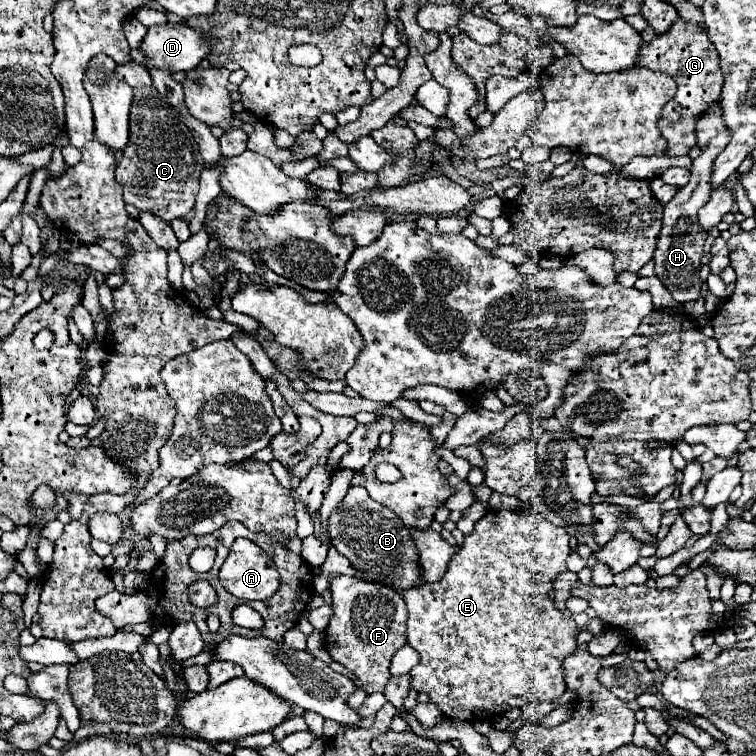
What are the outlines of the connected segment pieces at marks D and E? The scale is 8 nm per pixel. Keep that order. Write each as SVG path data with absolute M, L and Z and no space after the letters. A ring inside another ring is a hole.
M185 22L147 28L147 34L139 46L139 50L147 60L147 68L169 70L169 72L189 72L197 68L199 62L209 56L211 48L213 48L213 40L209 36L203 36L199 30L193 30Z
M489 510L477 520L475 530L455 550L441 580L403 592L409 610L407 644L419 652L419 664L409 672L413 690L429 694L431 702L447 718L465 722L491 720L505 710L561 696L567 690L561 676L561 662L577 648L581 628L567 624L547 592L553 588L555 576L567 570L569 554L567 530L553 526L533 510Z

